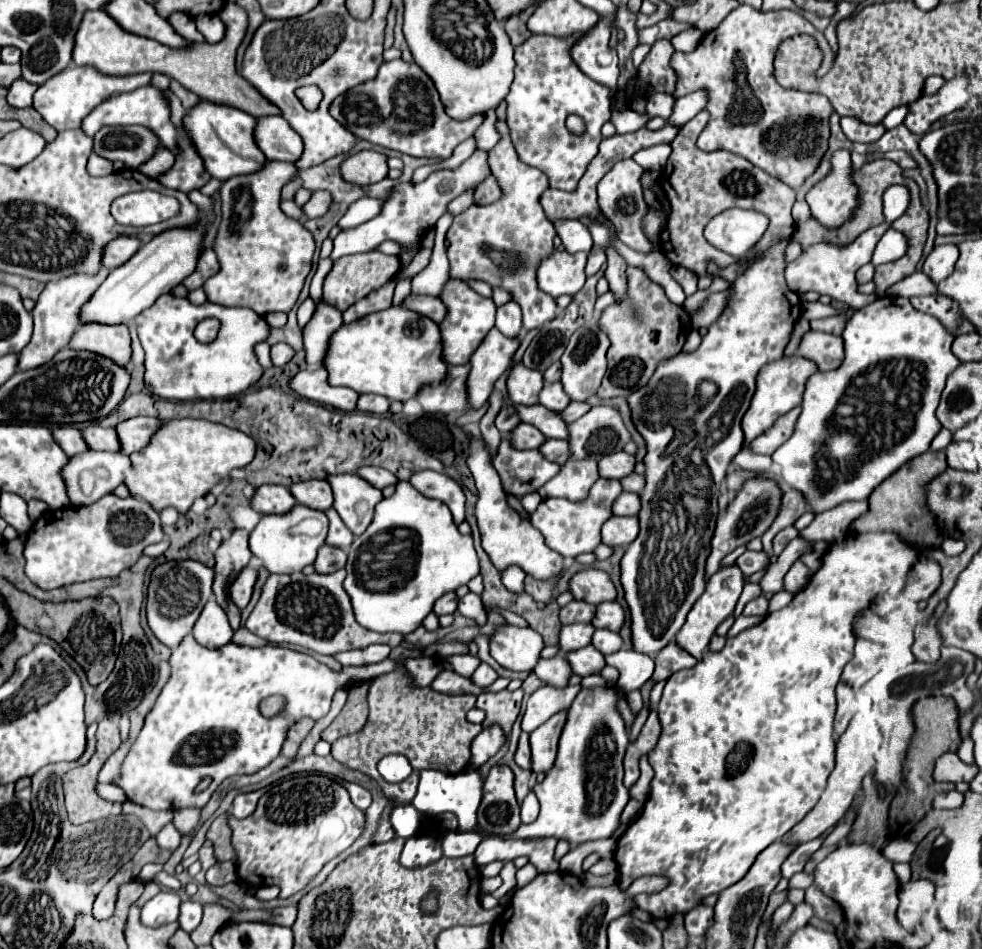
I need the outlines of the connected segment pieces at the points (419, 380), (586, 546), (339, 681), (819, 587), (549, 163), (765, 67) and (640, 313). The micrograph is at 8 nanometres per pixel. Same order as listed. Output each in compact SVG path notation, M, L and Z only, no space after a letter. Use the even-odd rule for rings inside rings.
M391 306L359 322L343 324L331 338L325 368L333 386L347 386L359 394L379 394L399 402L415 398L425 386L443 382L449 372L443 360L439 326L403 306Z
M599 478L591 488L587 502L567 502L563 498L547 498L531 514L531 524L545 536L545 544L565 558L575 558L583 552L593 552L601 544L601 526L613 516L611 506L623 492L619 480Z
M191 634L173 650L171 654L171 678L165 684L163 692L159 694L153 710L145 718L145 726L129 750L123 768L121 768L121 778L117 780L117 786L125 790L127 798L135 804L147 806L151 810L175 810L179 806L199 806L203 808L211 794L217 790L217 786L231 776L237 774L255 774L257 770L265 768L271 764L287 738L287 730L299 722L301 718L313 718L319 720L329 712L331 700L339 688L357 684L357 682L369 682L375 680L383 674L395 672L399 664L405 668L407 676L413 680L413 686L417 688L427 688L431 682L441 674L441 664L435 658L429 656L417 656L417 658L403 658L403 660L383 660L379 664L365 666L365 678L343 678L347 670L331 670L329 666L317 662L309 654L301 654L283 646L267 644L261 648L251 648L251 646L241 646L235 642L229 642L221 648L205 648L201 646ZM269 696L283 696L285 706L279 714L273 718L265 718L259 710L261 700ZM203 776L211 776L213 782L207 790L201 794L195 794L195 786Z
M871 532L871 534L851 534L849 538L845 538L843 542L831 546L827 550L827 554L823 556L823 566L809 578L807 586L795 594L793 602L789 606L785 606L783 610L771 612L767 614L767 618L763 618L757 626L743 630L741 634L737 634L735 638L727 638L727 644L723 650L713 652L713 650L705 650L703 658L687 670L679 670L675 672L663 690L663 696L659 700L657 712L659 712L659 720L663 726L661 738L657 742L657 746L649 752L649 764L655 770L655 778L651 782L651 794L641 810L641 814L637 816L635 822L629 824L629 828L625 830L625 834L617 840L617 850L615 850L615 862L619 868L619 888L627 890L629 884L639 878L639 876L647 876L647 874L663 874L671 880L669 888L665 888L663 892L659 892L657 896L647 896L647 894L639 894L633 898L635 906L639 906L641 910L649 912L655 920L669 920L673 914L687 914L689 910L697 908L707 896L711 894L719 894L725 888L737 884L747 870L753 866L755 858L775 840L783 838L799 820L805 818L805 814L819 802L825 786L827 786L827 778L835 766L835 736L833 736L833 718L835 718L835 686L841 680L841 672L843 666L851 660L853 654L853 646L855 646L855 634L853 634L853 616L863 610L869 608L871 600L875 596L879 596L881 592L887 590L887 586L891 582L895 582L895 586L901 586L907 580L907 572L909 568L917 562L919 558L919 550L911 548L907 542L903 542L901 538L897 538L891 532ZM739 742L749 742L755 748L755 756L753 762L749 764L749 768L739 774L739 776L727 776L725 770L725 758L727 754L739 744Z
M573 34L571 38L531 36L529 42L523 42L521 46L517 46L515 48L515 80L511 84L511 92L507 94L507 124L509 124L511 140L513 140L513 146L519 154L519 158L525 164L545 172L551 188L569 190L569 192L575 190L579 178L585 174L589 162L595 158L599 142L603 140L601 126L611 116L611 110L609 110L609 106L611 106L609 94L611 92L605 86L599 86L597 82L587 78L569 56L569 48L581 36L583 34ZM567 114L577 114L585 120L585 132L583 134L571 134L567 130L567 126L565 126Z
M751 6L733 10L719 28L703 38L695 52L675 52L671 66L677 72L677 98L699 88L709 90L707 110L711 118L697 140L701 150L727 150L743 156L767 174L789 184L793 190L799 190L817 170L829 148L829 116L833 108L827 96L785 90L773 78L775 50L785 38L795 34L809 34L817 40L823 52L819 76L825 76L833 66L833 52L825 36L811 22L791 10L759 12Z
M627 266L627 280L629 280L627 300L621 304L617 302L611 304L601 314L599 320L599 326L607 332L611 340L611 348L607 350L609 368L597 392L599 398L631 396L635 390L643 388L651 380L659 362L669 360L681 352L683 342L691 332L689 314L681 306L673 304L665 296L663 286L653 282L643 268ZM633 310L637 312L635 318L633 318Z

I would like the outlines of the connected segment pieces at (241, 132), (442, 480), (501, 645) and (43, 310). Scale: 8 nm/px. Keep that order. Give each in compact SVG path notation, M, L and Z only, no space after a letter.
M201 100L195 108L191 108L183 118L183 128L195 140L195 146L205 162L207 172L221 182L233 176L259 172L267 164L265 154L259 150L255 142L255 126L257 120L253 116L235 110L231 106L219 106L205 100Z
M423 470L421 474L411 476L409 482L423 496L437 498L437 500L445 502L449 506L453 520L457 524L461 524L465 520L465 494L463 494L461 486L453 478L443 476L439 472L433 472L433 470Z
M507 624L491 636L491 656L507 670L533 672L543 648L543 638L533 628Z
M101 270L97 276L75 274L71 278L61 278L59 282L49 282L45 286L45 290L41 292L41 296L31 312L35 330L33 330L31 342L27 344L27 350L23 350L23 354L19 354L17 372L39 368L41 364L49 362L61 348L65 348L69 344L71 336L75 334L75 330L79 326L79 308L83 306L83 302L87 302L87 298L91 298L91 294L99 288L99 284L105 280L105 276L107 276L107 270Z

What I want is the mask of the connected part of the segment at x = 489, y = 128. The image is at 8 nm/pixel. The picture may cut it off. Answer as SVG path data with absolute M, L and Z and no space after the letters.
M496 108L489 110L486 114L486 119L479 130L475 132L475 138L477 138L477 148L481 150L491 150L497 142L499 142L499 134L495 130L496 122Z

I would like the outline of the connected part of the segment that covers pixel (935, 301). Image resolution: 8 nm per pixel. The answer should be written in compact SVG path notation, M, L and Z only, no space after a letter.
M933 294L933 296L911 298L911 304L917 310L935 316L943 326L947 326L947 330L951 334L955 334L955 330L959 328L961 310L959 310L959 304L953 298L945 298L943 294Z

